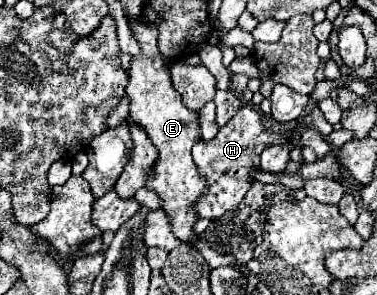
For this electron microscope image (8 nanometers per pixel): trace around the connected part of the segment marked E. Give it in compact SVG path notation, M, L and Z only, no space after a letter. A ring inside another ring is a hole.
M133 19L131 31L143 51L143 55L139 59L131 61L131 69L129 69L127 95L131 99L131 119L137 121L145 129L145 133L149 135L149 139L153 141L153 145L157 147L157 153L159 153L145 187L159 195L163 211L167 213L167 217L171 221L173 233L181 241L195 241L197 235L193 233L191 227L197 221L197 215L193 211L189 211L189 207L195 203L195 197L205 193L203 179L199 177L197 167L191 157L191 147L195 145L195 141L201 139L199 125L197 125L197 113L189 111L183 105L181 95L171 85L167 61L157 51L155 27L147 27L139 19Z

